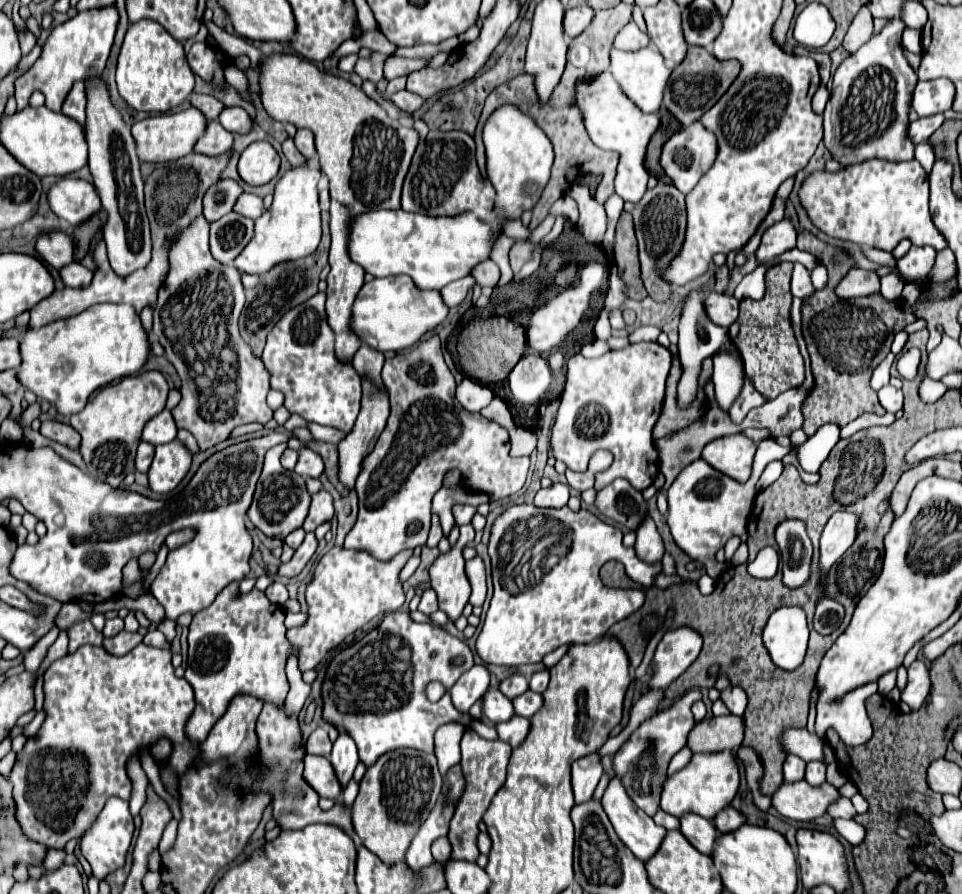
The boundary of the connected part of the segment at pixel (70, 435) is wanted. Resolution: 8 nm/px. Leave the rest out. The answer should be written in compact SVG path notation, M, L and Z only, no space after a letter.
M43 421L39 431L41 431L43 437L57 441L57 443L63 443L63 445L73 447L73 449L77 449L79 441L81 441L79 433L71 425L65 425L65 423L59 423L59 421Z

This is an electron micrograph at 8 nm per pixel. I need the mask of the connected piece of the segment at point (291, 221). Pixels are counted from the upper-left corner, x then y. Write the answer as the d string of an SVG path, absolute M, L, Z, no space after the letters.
M309 161L307 165L293 167L279 179L273 195L273 205L269 207L269 215L263 215L255 221L253 239L235 259L235 267L241 273L261 275L273 269L273 265L279 265L281 261L295 261L307 257L309 253L315 253L321 241L321 207L317 197L319 175L321 173L317 163Z

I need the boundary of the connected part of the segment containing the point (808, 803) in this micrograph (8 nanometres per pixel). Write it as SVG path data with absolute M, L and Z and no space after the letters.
M807 781L783 783L777 793L773 793L775 809L789 819L795 821L813 821L827 813L829 805L839 799L839 791L823 783L819 787L811 787Z

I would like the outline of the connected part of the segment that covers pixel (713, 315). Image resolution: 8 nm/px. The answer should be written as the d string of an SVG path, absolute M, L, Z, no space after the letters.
M709 293L705 297L705 311L709 313L709 319L715 325L729 329L729 325L737 319L739 301L735 297L725 295L725 293Z

